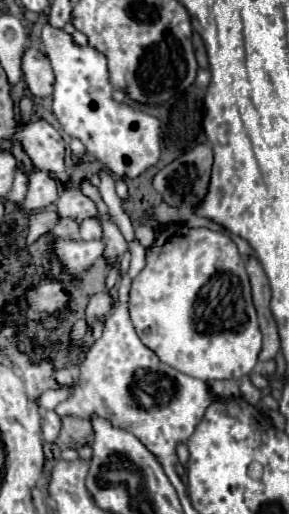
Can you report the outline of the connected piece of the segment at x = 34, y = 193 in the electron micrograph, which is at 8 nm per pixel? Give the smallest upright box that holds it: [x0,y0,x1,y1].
[23,167,59,209]

